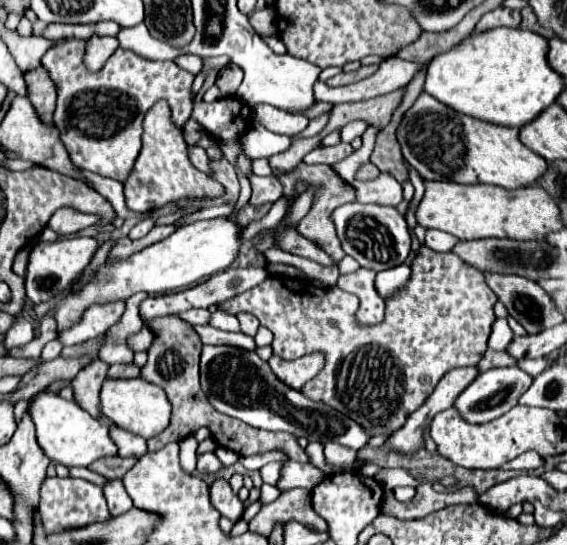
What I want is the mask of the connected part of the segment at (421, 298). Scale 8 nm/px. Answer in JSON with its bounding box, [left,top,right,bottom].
[219,246,497,434]

